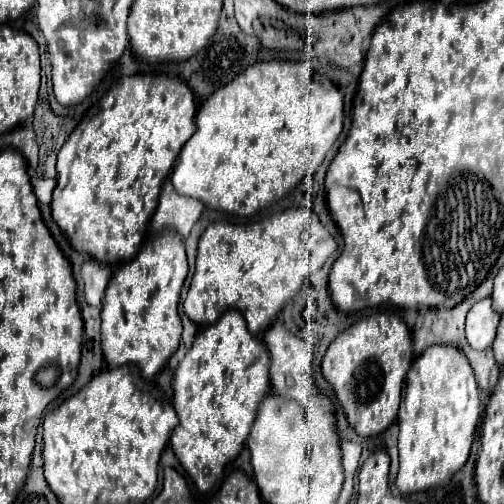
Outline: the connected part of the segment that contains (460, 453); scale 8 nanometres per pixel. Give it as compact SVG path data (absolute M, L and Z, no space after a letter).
M429 346L411 366L405 378L405 396L397 416L399 426L398 454L399 476L397 486L401 492L419 492L431 486L445 484L469 458L473 434L479 420L479 390L469 366L469 360L455 346Z

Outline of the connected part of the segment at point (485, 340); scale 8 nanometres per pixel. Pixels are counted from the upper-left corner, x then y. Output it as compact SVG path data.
M485 298L471 306L465 322L467 342L471 344L471 348L485 350L493 344L499 318L499 312L495 312L491 306L491 298Z

